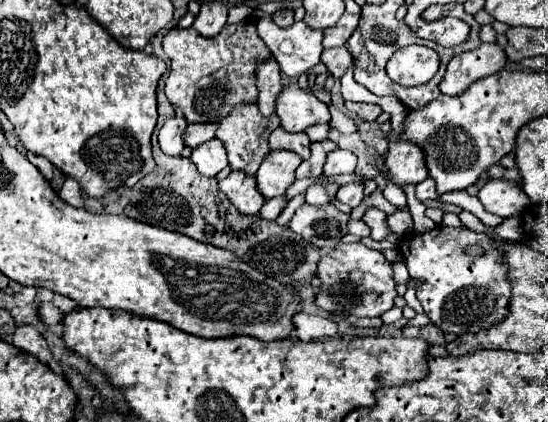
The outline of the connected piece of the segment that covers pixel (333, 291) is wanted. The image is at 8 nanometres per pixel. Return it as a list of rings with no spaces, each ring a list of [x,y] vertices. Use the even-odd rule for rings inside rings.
[[[341,243],[333,251],[321,257],[319,261],[319,279],[321,279],[321,289],[317,293],[317,305],[325,311],[339,311],[345,315],[355,315],[355,317],[381,317],[385,311],[393,307],[393,299],[397,297],[395,291],[395,281],[393,281],[393,269],[391,263],[385,259],[383,253],[365,247],[363,243]]]

